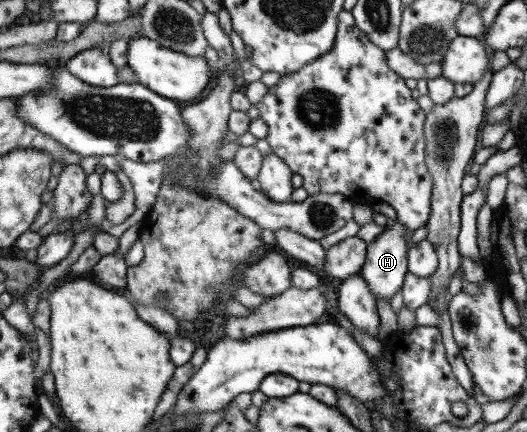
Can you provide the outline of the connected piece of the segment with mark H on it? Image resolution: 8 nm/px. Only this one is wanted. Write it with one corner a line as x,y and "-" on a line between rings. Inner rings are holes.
398,218
395,223
388,221
386,230
378,238
369,242
367,261
360,272
368,281
377,301
390,300
398,290
402,290
406,275
409,273
408,253
411,243
408,243
406,238
410,237
412,231
406,225
403,225

